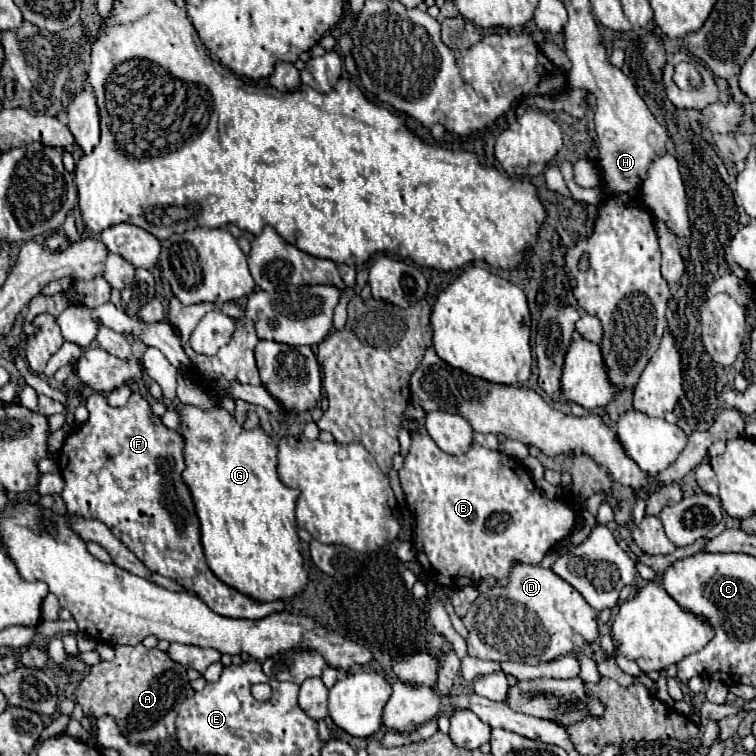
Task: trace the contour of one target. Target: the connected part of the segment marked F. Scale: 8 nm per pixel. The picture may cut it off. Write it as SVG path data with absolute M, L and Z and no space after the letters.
M94 392L86 408L90 420L68 436L58 458L66 480L62 498L68 512L104 522L152 572L190 588L220 616L260 620L272 612L284 612L284 600L258 602L226 586L208 568L192 496L180 476L184 470L182 436L162 426L138 392L124 408L112 408L104 394Z

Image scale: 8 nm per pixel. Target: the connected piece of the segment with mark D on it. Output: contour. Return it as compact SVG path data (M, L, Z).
M518 564L512 572L510 572L510 578L508 578L508 584L506 586L500 586L500 588L492 588L488 592L482 592L474 604L470 606L468 614L462 616L462 622L468 630L468 638L466 638L466 644L468 644L468 656L476 656L476 658L484 658L484 660L498 660L498 662L524 662L524 664L540 664L540 662L550 662L550 660L556 660L564 654L580 654L582 648L582 642L594 642L598 638L598 612L580 596L580 592L576 592L576 588L572 588L570 584L564 584L564 580L560 580L560 576L556 576L552 570L548 568L542 568L542 566L530 566L530 564Z

